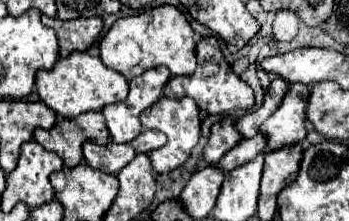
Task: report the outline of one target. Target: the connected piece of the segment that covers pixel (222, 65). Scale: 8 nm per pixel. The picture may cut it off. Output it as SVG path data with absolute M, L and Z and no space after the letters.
M206 36L198 42L196 56L198 56L196 72L192 76L172 76L164 88L166 98L178 100L178 98L190 96L198 102L200 110L204 110L208 114L230 114L232 110L250 110L254 106L252 88L232 72L230 64L222 56L222 50L214 36Z

